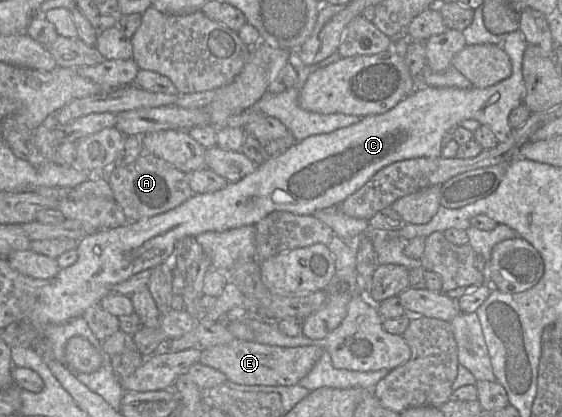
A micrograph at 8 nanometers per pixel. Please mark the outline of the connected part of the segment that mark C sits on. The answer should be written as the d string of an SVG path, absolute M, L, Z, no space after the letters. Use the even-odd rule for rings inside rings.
M516 30L506 34L501 47L510 58L512 73L507 79L493 86L482 89L473 86L468 89L459 89L422 85L384 114L365 116L351 126L295 142L285 152L258 165L253 173L238 182L229 182L219 191L194 194L181 205L165 213L138 221L130 221L125 226L100 230L85 237L79 241L76 248L77 261L73 265L61 269L56 277L41 289L36 302L28 309L28 315L17 325L25 325L35 336L48 324L61 324L82 316L87 308L100 304L102 298L111 293L116 284L143 270L169 263L173 257L176 242L183 237L196 237L208 231L222 232L256 225L274 211L290 212L295 215L313 215L318 210L339 206L346 198L364 186L379 170L394 162L420 157L440 157L446 138L464 120L477 120L481 125L489 127L499 142L504 142L513 131L508 116L514 108L523 104L526 93L522 61L527 46L528 43L521 31Z

